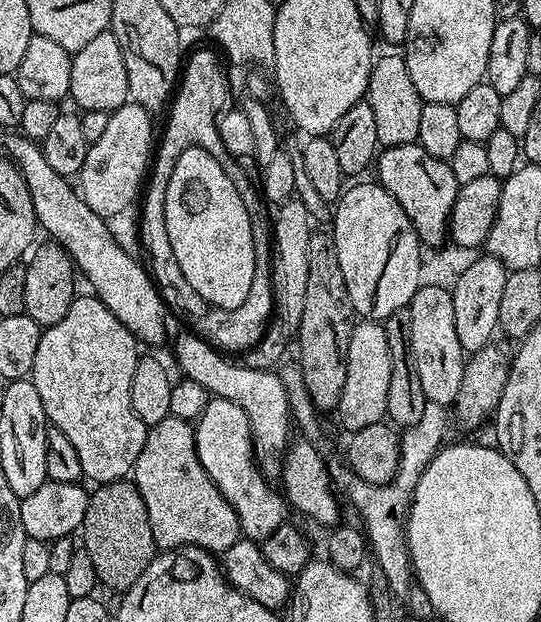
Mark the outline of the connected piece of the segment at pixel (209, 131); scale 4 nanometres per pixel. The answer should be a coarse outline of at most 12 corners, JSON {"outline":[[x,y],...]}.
{"outline":[[218,52],[182,68],[141,207],[141,247],[169,251],[165,202],[180,154],[221,147],[229,87]]}

